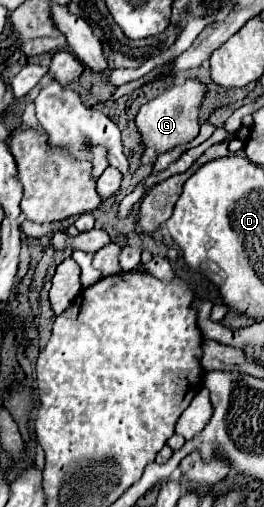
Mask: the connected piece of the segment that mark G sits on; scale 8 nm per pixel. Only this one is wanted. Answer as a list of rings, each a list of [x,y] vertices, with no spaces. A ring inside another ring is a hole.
[[[188,78],[182,84],[174,84],[170,90],[162,92],[158,98],[150,100],[148,104],[144,104],[136,116],[136,126],[142,134],[142,142],[144,148],[156,148],[158,154],[178,146],[178,144],[186,144],[190,142],[194,136],[198,136],[198,108],[204,100],[206,94],[206,84]]]

